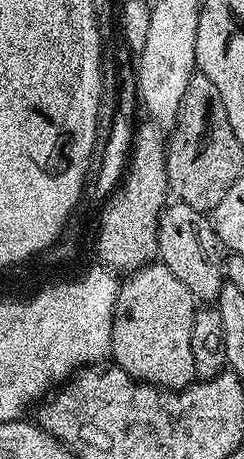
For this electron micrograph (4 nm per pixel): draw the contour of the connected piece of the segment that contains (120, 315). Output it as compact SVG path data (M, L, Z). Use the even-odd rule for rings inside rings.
M147 263L117 288L111 325L111 359L131 378L182 391L197 379L191 358L191 321L195 310L193 294L164 263Z

